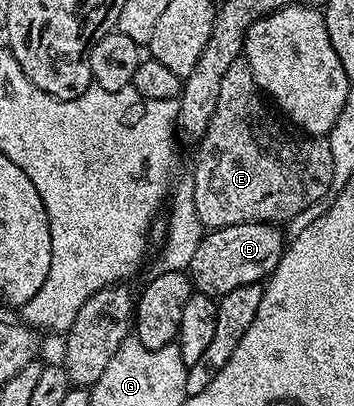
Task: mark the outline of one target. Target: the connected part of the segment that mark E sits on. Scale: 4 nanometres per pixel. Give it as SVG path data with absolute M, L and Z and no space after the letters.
M241 59L230 63L218 87L218 103L214 106L210 127L206 127L195 146L196 170L192 173L190 192L205 230L255 221L286 223L294 215L306 211L306 207L321 204L330 194L330 183L334 179L334 155L330 155L330 143L324 137L287 133L268 114L263 100L247 61Z

